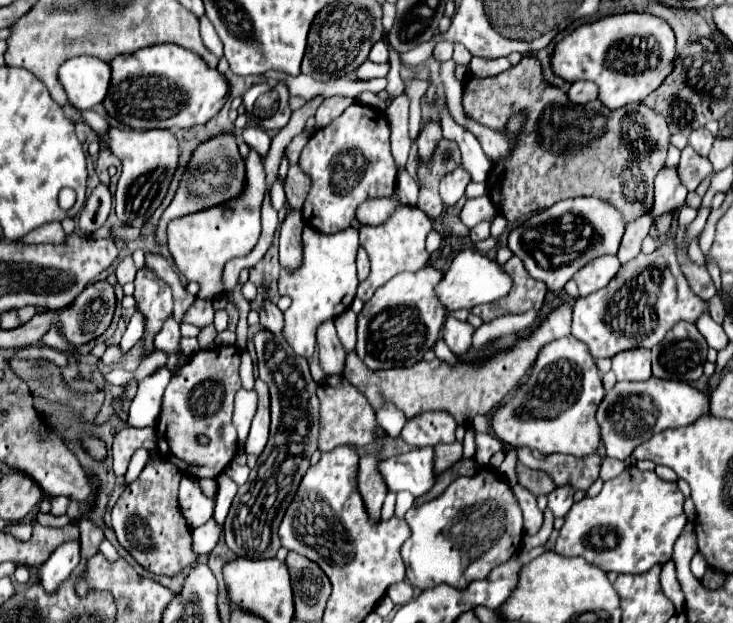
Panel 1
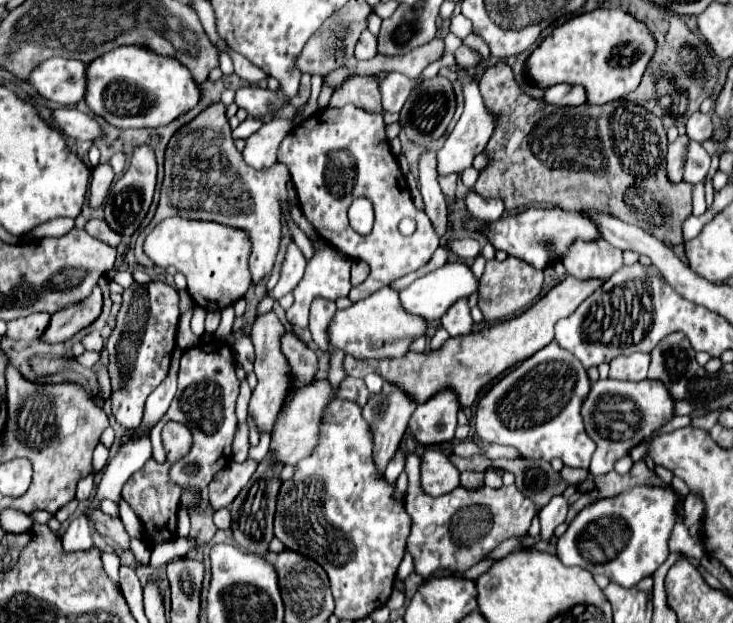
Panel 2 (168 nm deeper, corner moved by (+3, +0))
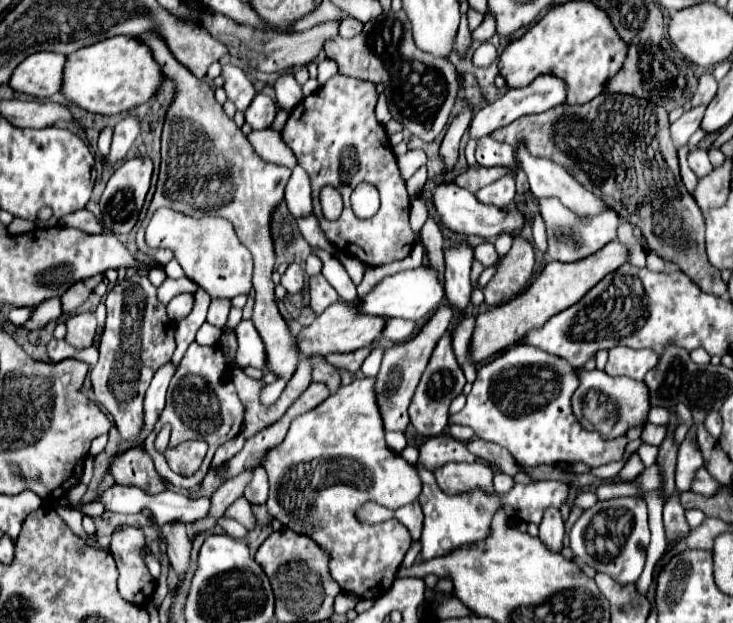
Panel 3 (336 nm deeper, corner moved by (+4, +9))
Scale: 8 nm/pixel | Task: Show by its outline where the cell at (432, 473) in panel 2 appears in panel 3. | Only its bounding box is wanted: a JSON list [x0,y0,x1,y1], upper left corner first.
[436,462,494,494]

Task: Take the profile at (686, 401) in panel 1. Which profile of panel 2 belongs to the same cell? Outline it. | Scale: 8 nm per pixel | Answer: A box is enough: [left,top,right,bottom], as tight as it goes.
[581,381,675,475]

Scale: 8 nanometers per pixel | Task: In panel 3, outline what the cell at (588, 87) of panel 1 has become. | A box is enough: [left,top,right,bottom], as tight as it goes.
[470,74,566,138]

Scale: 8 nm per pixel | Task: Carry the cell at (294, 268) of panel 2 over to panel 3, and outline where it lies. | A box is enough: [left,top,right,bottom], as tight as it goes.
[280,264,306,294]

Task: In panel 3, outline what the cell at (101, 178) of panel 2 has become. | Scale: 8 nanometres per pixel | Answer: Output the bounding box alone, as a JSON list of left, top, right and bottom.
[108,114,140,162]

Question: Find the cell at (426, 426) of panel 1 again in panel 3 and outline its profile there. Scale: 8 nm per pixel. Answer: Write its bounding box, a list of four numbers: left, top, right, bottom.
[410,332,466,436]

